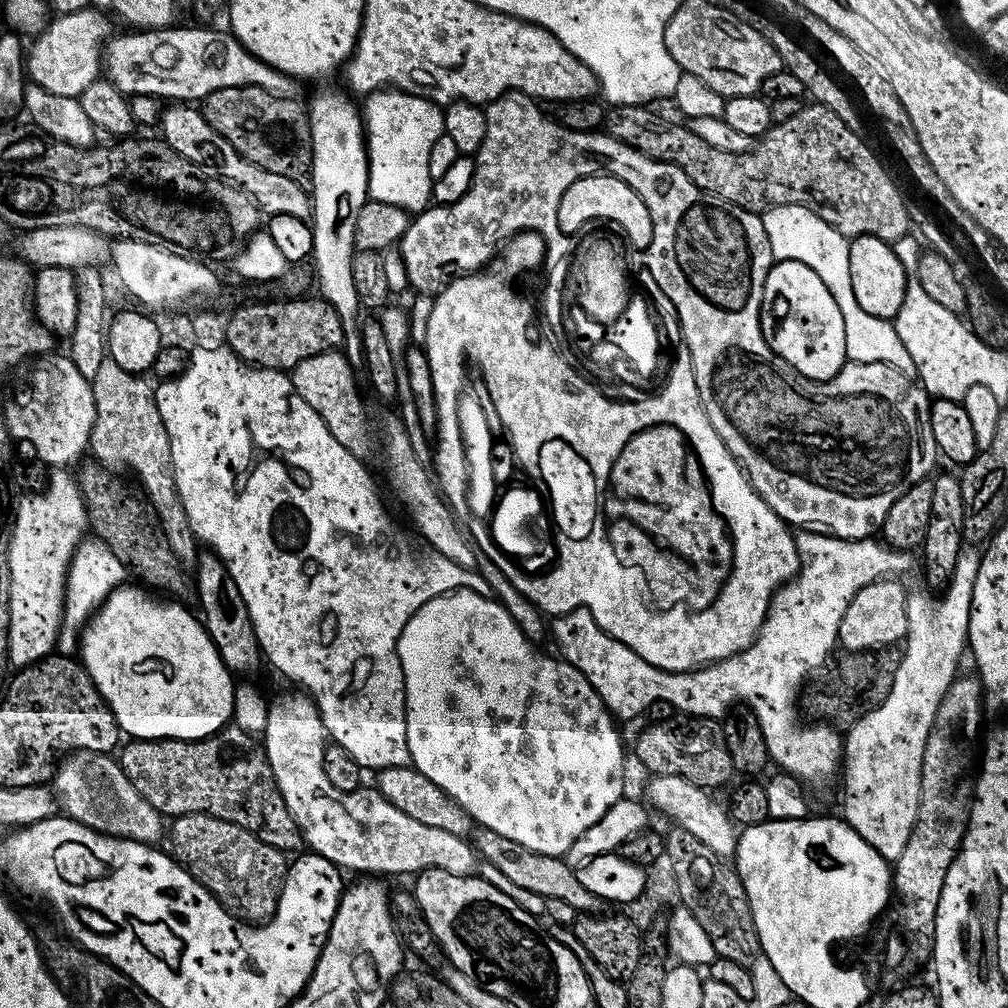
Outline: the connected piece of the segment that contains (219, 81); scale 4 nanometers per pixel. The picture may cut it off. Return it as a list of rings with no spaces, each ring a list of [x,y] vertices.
[[[212,26],[180,27],[128,30],[125,31],[125,36],[109,39],[102,48],[102,68],[106,73],[106,80],[128,98],[161,96],[162,99],[168,100],[164,102],[200,102],[205,96],[214,94],[214,90],[226,90],[238,86],[258,86],[262,90],[274,93],[275,96],[293,95],[293,77],[285,76],[278,69],[271,68],[269,64],[247,52],[231,31],[215,32],[214,29],[208,28]]]

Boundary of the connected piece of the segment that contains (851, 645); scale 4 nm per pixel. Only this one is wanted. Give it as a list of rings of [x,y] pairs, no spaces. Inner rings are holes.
[[[896,578],[876,580],[862,586],[862,590],[858,590],[854,598],[850,598],[850,606],[846,606],[846,614],[842,614],[838,641],[839,647],[845,653],[865,654],[871,648],[887,649],[889,646],[896,646],[896,643],[899,645],[907,637],[909,593],[904,592],[900,582]]]

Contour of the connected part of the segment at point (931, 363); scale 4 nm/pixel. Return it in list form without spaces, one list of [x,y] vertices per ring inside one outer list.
[[[914,278],[908,281],[906,298],[893,324],[902,344],[906,346],[910,358],[914,361],[919,383],[931,397],[960,402],[974,385],[984,385],[995,391],[1000,388],[999,384],[1003,382],[1006,372],[1006,362],[1002,358],[1003,351],[986,346],[957,313],[946,310],[944,306],[930,298]]]

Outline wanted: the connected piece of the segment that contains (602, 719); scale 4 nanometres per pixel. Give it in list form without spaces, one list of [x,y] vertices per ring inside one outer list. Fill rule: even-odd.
[[[457,587],[427,600],[406,622],[398,638],[396,653],[404,675],[404,717],[406,718],[406,751],[412,759],[411,767],[416,768],[426,778],[434,782],[469,813],[479,827],[489,828],[538,854],[563,857],[575,840],[596,822],[621,797],[624,790],[624,744],[616,733],[617,725],[610,715],[600,695],[590,686],[590,682],[572,664],[562,658],[551,660],[532,649],[530,641],[524,637],[516,620],[496,600],[487,600],[475,587]]]

